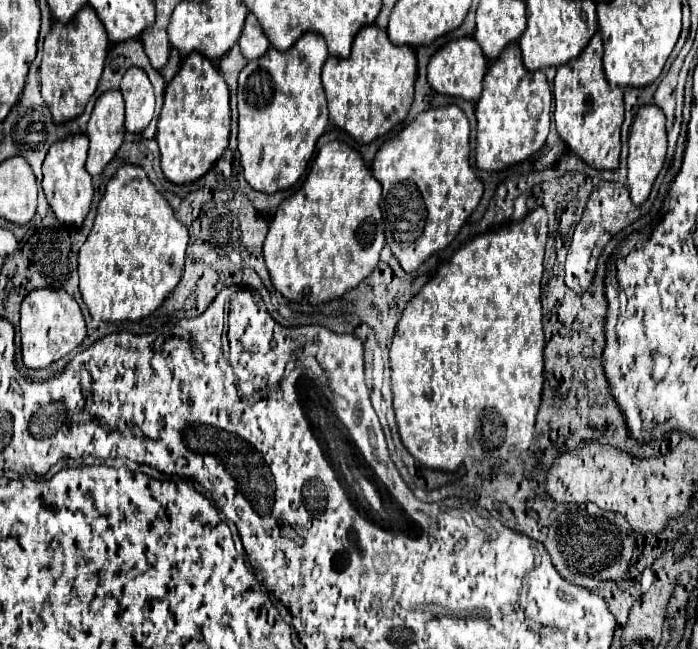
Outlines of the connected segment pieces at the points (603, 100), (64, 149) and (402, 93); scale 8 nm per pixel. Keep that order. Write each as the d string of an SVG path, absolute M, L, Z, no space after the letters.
M595 33L583 53L569 63L557 67L553 81L555 97L555 125L567 147L579 155L593 169L617 169L621 153L621 125L623 125L623 89L609 85L603 73L603 41Z
M83 133L67 135L63 141L55 141L55 145L51 145L43 161L43 193L47 197L47 203L51 205L61 223L77 227L83 225L93 199L93 181L85 169L87 145L89 141Z
M365 25L355 35L349 57L329 57L323 65L321 79L329 103L329 119L337 127L345 129L355 141L371 143L407 117L413 103L415 77L415 49L409 45L395 47L391 45L385 29Z

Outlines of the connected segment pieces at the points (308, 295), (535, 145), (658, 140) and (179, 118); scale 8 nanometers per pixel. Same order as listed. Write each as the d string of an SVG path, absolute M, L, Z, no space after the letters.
M343 141L325 143L319 149L301 189L279 205L263 243L265 265L275 289L289 301L307 299L309 303L323 303L357 287L377 267L379 253L385 245L379 199L381 185L371 175L359 151Z
M511 43L493 61L483 83L483 95L475 103L477 111L477 167L485 171L501 171L509 165L525 161L539 151L549 133L551 89L543 71L527 71L521 49Z
M655 103L643 105L635 113L635 119L633 119L633 125L631 125L631 133L629 133L629 159L627 159L629 175L627 175L627 187L629 187L629 193L631 193L631 201L635 205L641 205L649 197L653 181L655 181L655 177L659 175L659 171L663 167L665 151L667 151L667 133L665 133L663 111Z
M191 53L183 59L177 75L165 89L165 103L157 123L157 143L161 151L161 169L165 177L173 183L191 183L205 175L215 161L223 155L229 143L229 125L231 125L231 109L229 109L229 89L227 83L213 61L207 61L201 53Z

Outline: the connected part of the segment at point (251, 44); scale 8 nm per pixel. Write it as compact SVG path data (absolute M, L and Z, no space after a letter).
M249 13L245 19L245 27L243 27L239 45L241 45L241 53L247 61L261 57L269 49L269 41L267 41L267 37L253 13Z

